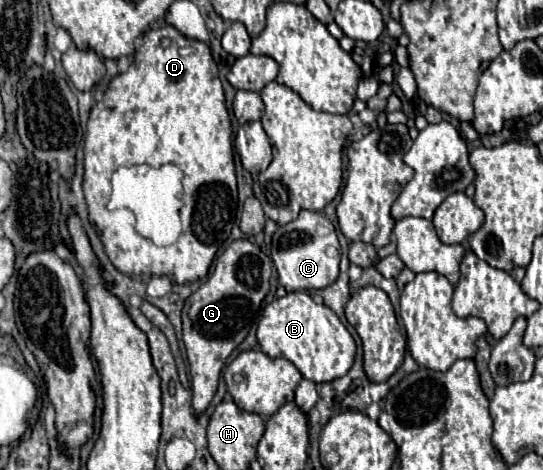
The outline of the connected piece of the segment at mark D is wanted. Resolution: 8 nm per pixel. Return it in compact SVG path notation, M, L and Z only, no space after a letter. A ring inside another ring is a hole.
M172 25L148 29L130 69L116 75L106 97L92 107L84 143L88 219L98 229L106 255L118 271L130 277L142 275L142 279L168 277L176 285L208 275L216 251L232 231L238 209L230 137L232 125L210 47L184 37ZM122 165L124 169L118 169ZM148 201L182 205L182 233L174 245L156 247L152 239L140 237L136 209L144 209Z

